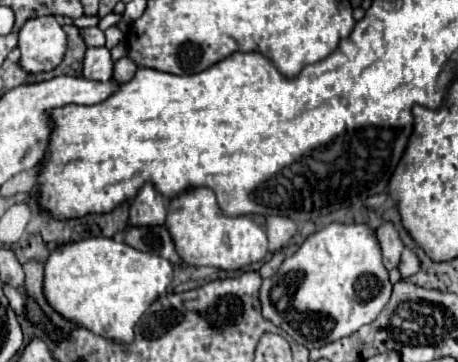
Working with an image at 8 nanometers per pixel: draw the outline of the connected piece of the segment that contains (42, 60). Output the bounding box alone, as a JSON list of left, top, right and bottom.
[18,16,66,74]

